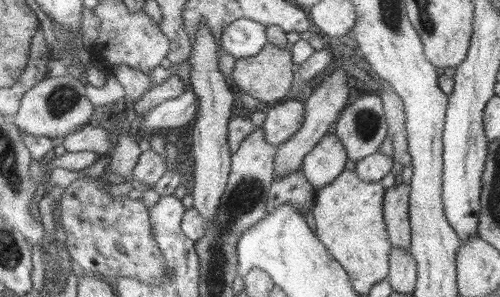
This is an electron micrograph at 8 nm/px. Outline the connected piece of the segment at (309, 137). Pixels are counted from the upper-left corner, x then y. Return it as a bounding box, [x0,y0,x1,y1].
[275,65,350,178]

